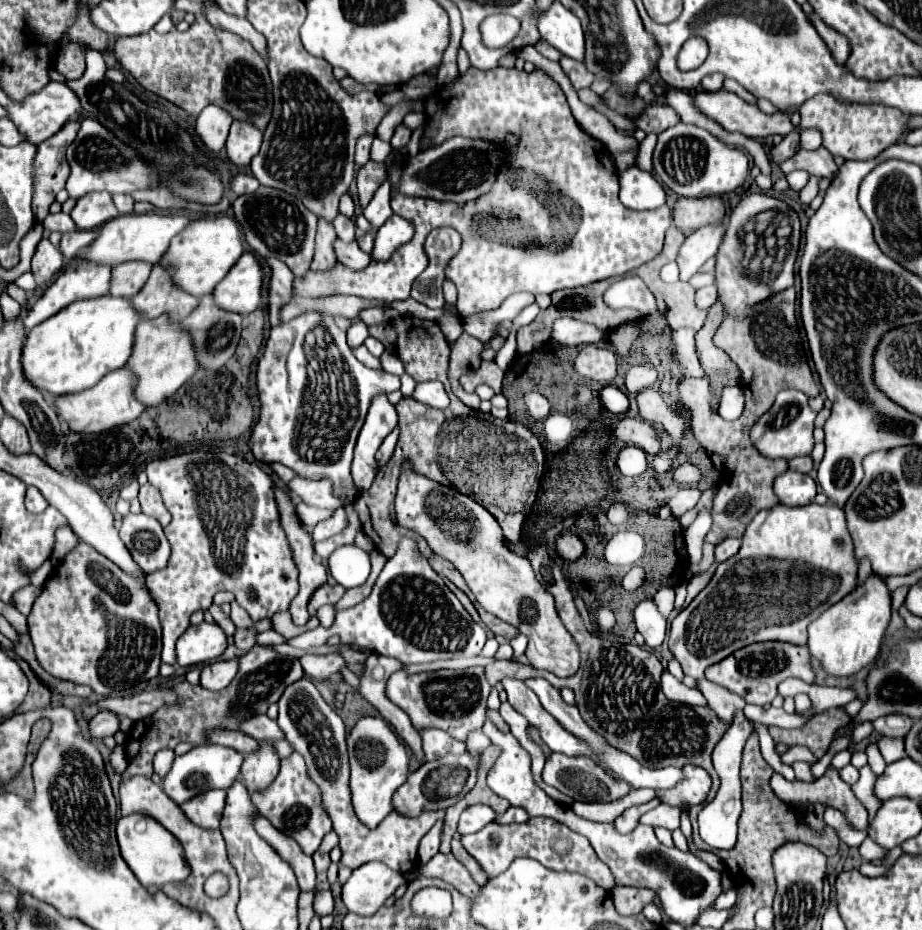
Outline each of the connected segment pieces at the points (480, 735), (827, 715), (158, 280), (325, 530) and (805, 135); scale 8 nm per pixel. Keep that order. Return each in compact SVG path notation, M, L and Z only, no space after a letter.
M482 728L480 730L474 730L474 732L470 732L468 734L468 738L466 738L466 746L468 746L468 750L470 748L478 748L478 750L484 750L484 748L488 748L492 742L488 740L488 736L482 732Z
M834 708L830 712L824 712L822 716L814 716L800 730L782 730L782 728L770 726L770 734L772 734L774 742L810 748L810 752L820 760L828 752L828 746L836 738L838 730L848 724L850 724L848 714L842 708L838 708L838 710Z
M156 262L146 286L132 298L134 306L142 312L142 318L156 318L158 314L170 314L172 320L184 320L198 304L198 298L180 290L174 284L170 272Z
M338 508L332 518L320 522L320 524L314 528L312 538L314 538L314 542L320 542L320 540L326 540L326 538L330 538L330 536L334 536L334 534L340 534L340 532L346 530L346 528L348 528L348 516L346 516L344 508Z
M802 130L800 132L800 148L818 150L822 146L822 134L818 130Z

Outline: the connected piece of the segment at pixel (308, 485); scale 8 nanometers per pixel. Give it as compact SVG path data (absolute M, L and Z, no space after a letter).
M294 478L288 486L306 504L320 506L320 508L338 508L338 500L332 494L332 480L310 482L310 480L304 480L304 478Z

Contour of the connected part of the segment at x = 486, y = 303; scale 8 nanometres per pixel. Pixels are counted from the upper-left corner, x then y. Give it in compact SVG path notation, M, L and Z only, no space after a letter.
M470 68L464 76L458 76L454 86L438 88L432 96L424 100L428 126L424 136L428 136L434 144L442 144L452 136L466 138L484 138L502 142L506 132L518 136L518 156L512 158L498 172L498 182L490 194L482 196L474 204L450 204L438 202L432 198L406 196L406 194L390 194L390 206L394 214L402 214L402 218L410 220L416 228L414 238L404 244L392 260L386 264L370 262L370 268L362 272L348 272L338 264L334 268L334 280L326 280L326 276L318 276L318 272L308 272L306 280L294 280L296 296L330 296L330 294L352 294L362 298L382 298L382 300L406 300L410 298L412 282L428 266L429 259L424 242L432 228L452 226L462 236L460 252L446 264L446 280L454 282L460 300L460 316L470 316L474 312L486 312L500 308L500 304L516 294L530 292L552 294L562 288L578 288L588 286L612 276L624 276L634 268L654 260L664 246L664 234L672 226L670 208L658 208L654 212L634 212L620 204L618 200L618 172L610 160L610 152L602 142L588 136L580 130L562 88L542 70L534 70L526 74L516 68L494 68L490 72L482 72Z

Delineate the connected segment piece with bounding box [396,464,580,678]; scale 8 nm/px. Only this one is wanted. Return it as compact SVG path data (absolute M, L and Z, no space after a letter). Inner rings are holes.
M404 464L396 494L396 522L418 532L438 556L450 560L484 610L528 636L526 658L534 668L548 670L560 678L578 672L580 650L556 612L554 596L550 596L550 592L536 580L530 562L506 548L502 528L486 508L454 488L414 474L410 466ZM462 538L468 540L462 542Z

